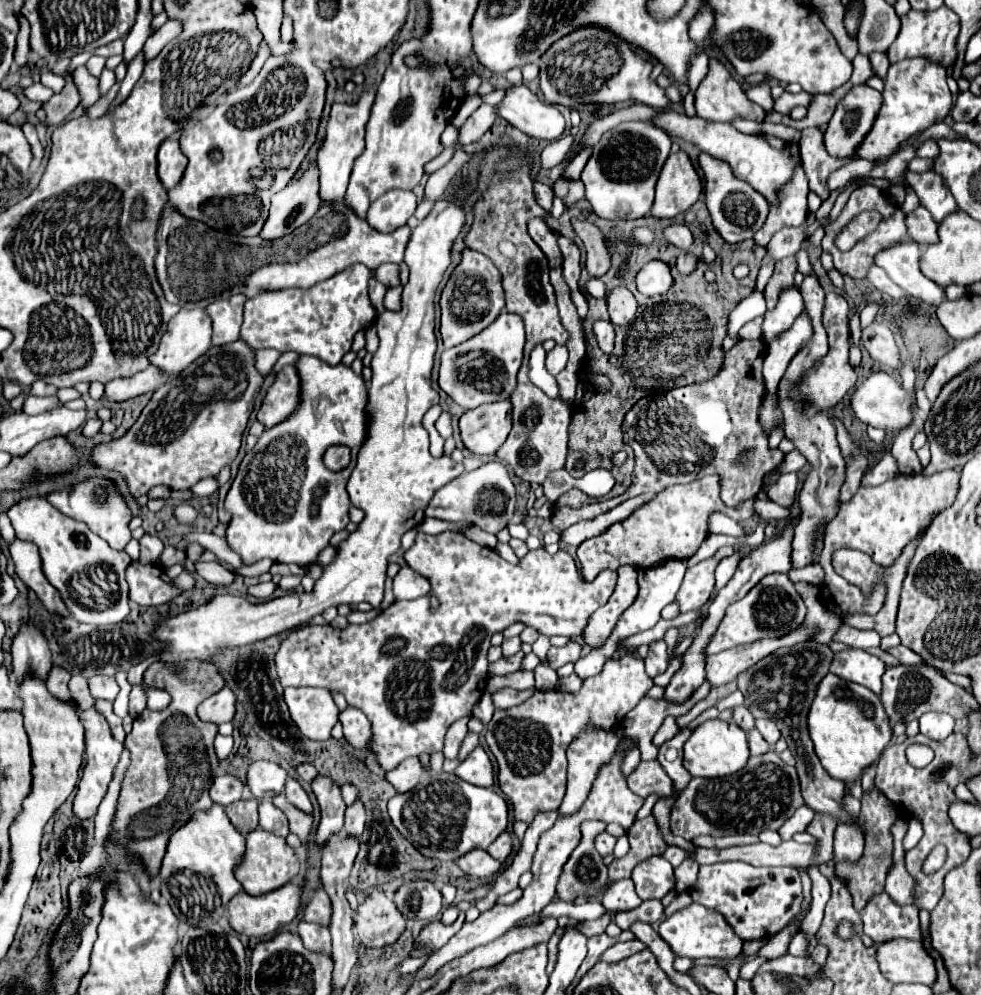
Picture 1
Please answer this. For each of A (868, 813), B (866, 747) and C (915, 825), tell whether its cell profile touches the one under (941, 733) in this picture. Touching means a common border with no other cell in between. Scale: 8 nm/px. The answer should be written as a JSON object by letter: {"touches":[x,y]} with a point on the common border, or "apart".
{"A":"apart","B":"apart","C":"apart"}

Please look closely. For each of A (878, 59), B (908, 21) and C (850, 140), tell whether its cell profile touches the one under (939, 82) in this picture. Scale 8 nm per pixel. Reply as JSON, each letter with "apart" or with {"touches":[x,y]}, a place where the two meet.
{"A":{"touches":[887,71]},"B":{"touches":[922,56]},"C":{"touches":[872,125]}}

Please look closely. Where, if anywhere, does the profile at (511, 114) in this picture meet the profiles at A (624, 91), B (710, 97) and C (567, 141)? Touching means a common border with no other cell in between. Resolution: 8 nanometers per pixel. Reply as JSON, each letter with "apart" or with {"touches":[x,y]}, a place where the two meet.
{"A":{"touches":[547,101]},"B":"apart","C":{"touches":[559,137]}}

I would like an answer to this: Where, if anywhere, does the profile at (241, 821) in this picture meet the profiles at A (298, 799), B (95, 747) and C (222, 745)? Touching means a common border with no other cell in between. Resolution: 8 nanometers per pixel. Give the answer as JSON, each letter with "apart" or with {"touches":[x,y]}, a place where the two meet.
{"A":"apart","B":"apart","C":"apart"}

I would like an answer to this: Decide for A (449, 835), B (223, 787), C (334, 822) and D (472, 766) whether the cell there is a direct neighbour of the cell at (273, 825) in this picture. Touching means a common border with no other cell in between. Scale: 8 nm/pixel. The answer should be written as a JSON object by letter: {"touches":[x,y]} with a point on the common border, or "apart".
{"A":"apart","B":"apart","C":"apart","D":"apart"}

